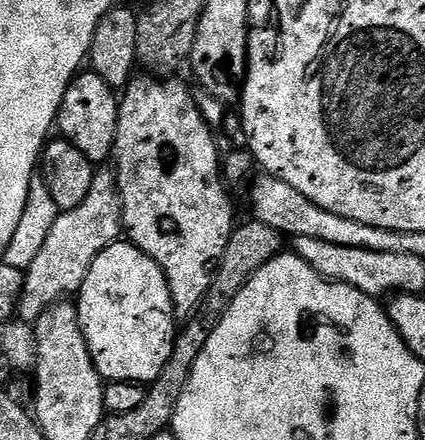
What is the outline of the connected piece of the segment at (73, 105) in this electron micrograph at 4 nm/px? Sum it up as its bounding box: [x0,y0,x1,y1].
[56,70,119,164]

